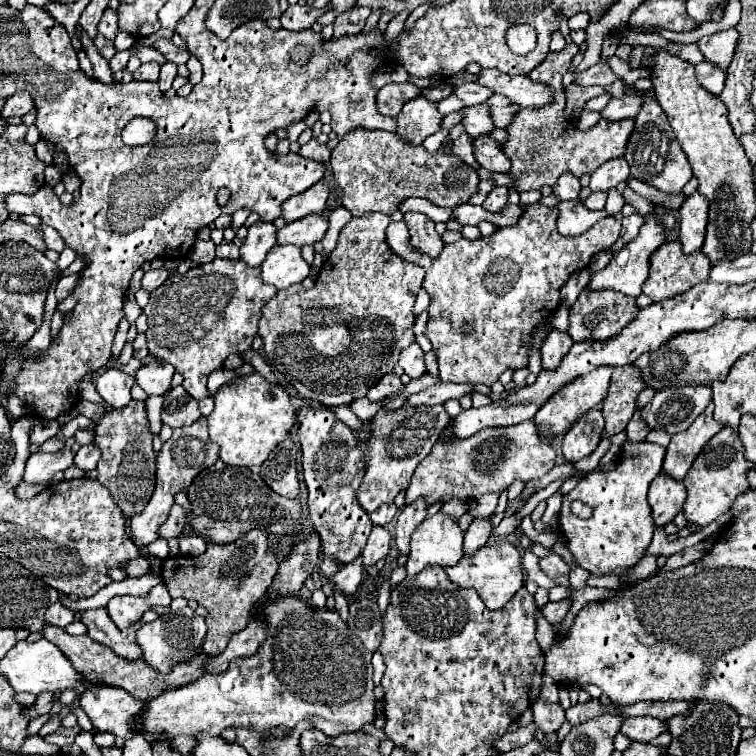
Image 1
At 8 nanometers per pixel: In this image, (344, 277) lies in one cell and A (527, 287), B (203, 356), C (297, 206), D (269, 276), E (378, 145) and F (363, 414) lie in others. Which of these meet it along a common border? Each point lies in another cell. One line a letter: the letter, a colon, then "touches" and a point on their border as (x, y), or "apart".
A: touches (403, 258)
B: touches (262, 310)
C: apart
D: touches (288, 286)
E: touches (370, 212)
F: touches (356, 399)

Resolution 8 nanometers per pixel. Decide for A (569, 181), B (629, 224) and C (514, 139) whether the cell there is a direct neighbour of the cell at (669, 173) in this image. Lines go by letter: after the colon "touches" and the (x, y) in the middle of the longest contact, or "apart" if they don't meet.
A: apart
B: apart
C: touches (628, 137)

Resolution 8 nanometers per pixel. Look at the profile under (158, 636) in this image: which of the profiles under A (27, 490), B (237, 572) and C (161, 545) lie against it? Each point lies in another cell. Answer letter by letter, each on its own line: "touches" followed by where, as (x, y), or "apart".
A: apart
B: touches (205, 634)
C: apart

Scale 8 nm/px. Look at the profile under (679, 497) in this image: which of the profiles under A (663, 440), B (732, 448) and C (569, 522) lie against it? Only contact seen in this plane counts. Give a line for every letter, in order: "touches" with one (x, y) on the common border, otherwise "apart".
A: apart
B: touches (686, 494)
C: touches (648, 502)

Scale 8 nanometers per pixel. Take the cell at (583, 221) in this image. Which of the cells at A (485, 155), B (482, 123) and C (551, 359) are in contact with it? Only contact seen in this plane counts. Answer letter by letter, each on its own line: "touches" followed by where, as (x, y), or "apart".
A: apart
B: apart
C: apart

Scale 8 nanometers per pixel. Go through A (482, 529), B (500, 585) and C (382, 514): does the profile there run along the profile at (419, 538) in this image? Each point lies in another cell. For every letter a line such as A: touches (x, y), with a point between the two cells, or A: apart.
A: touches (462, 544)
B: touches (454, 564)
C: apart

